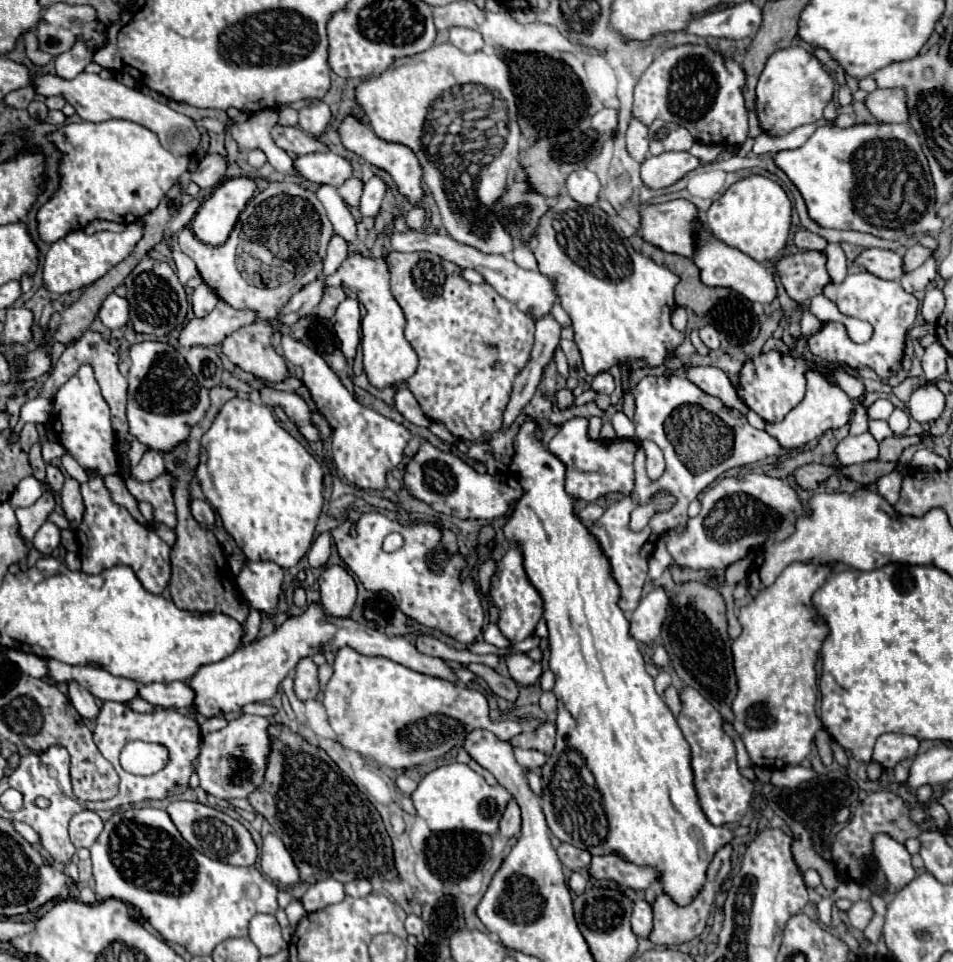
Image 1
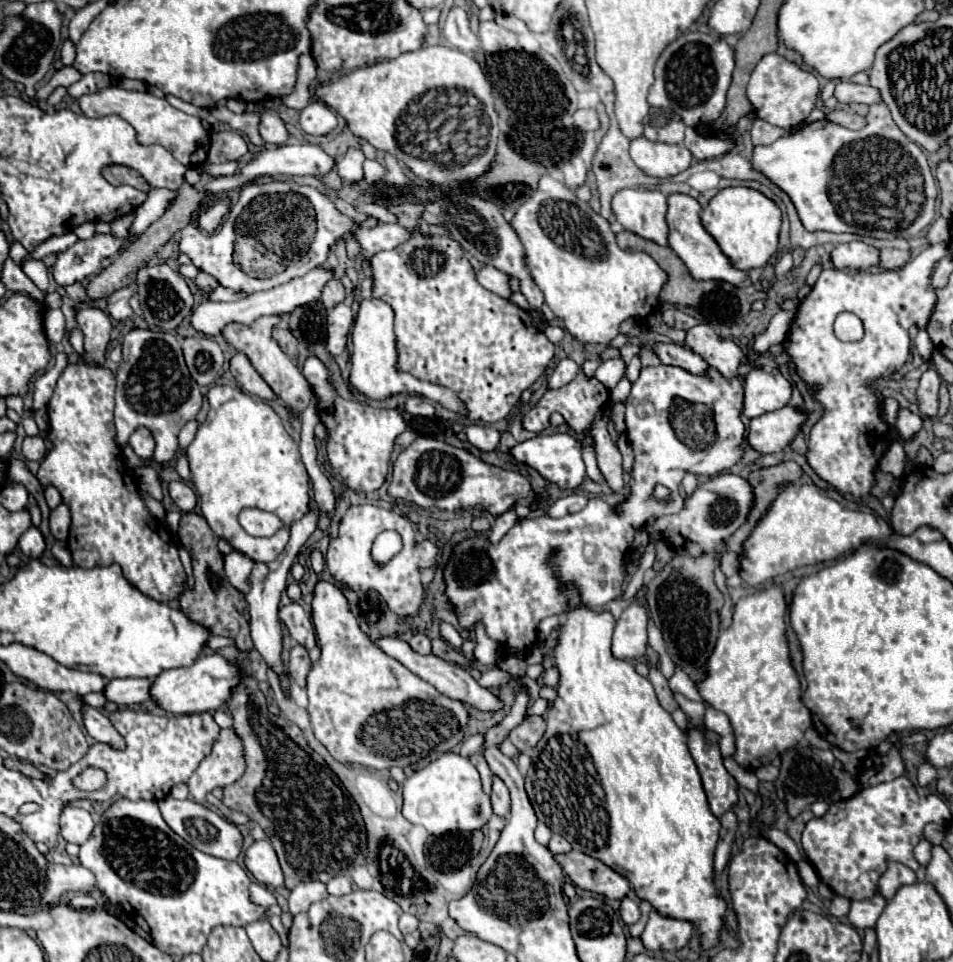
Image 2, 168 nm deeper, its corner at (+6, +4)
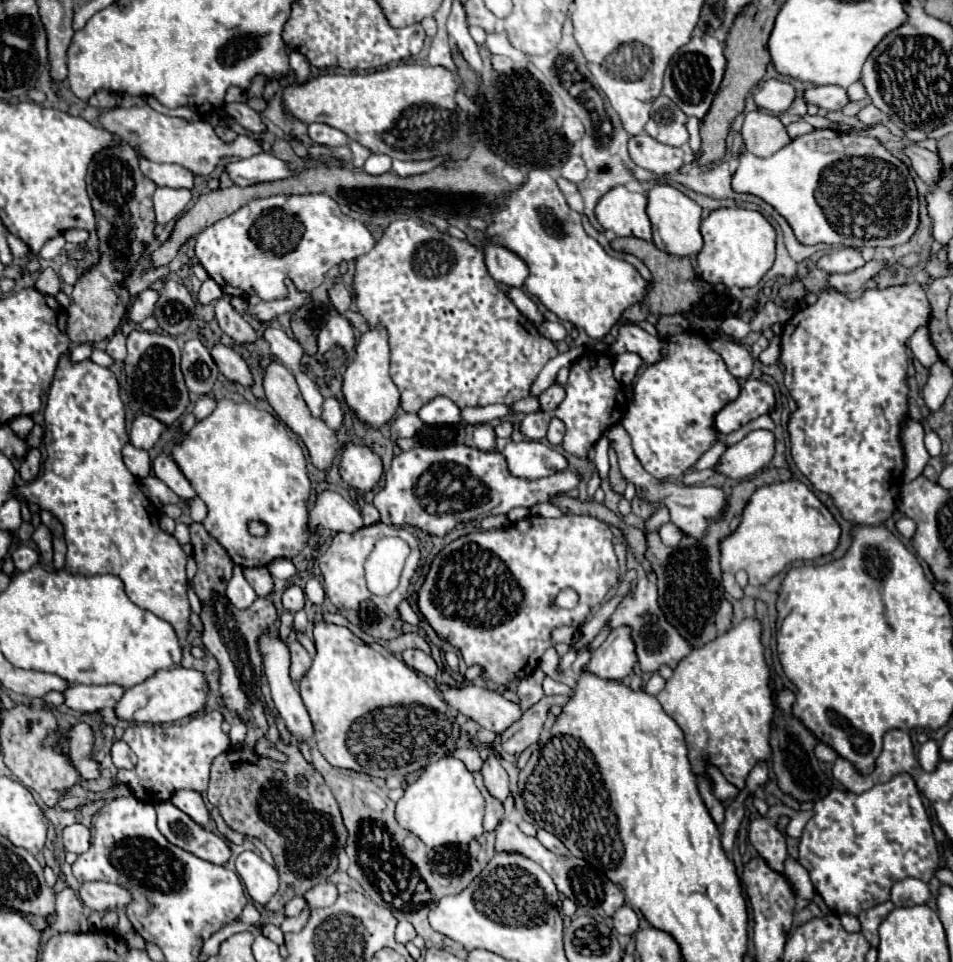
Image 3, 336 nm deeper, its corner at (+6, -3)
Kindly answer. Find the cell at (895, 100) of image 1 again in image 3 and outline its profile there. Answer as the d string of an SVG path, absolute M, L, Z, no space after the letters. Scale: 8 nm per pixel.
M813 86L803 92L803 100L807 104L815 104L825 110L841 110L849 98L841 86Z

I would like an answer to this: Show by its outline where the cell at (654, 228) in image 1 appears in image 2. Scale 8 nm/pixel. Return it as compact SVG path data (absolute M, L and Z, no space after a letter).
M621 189L613 197L617 221L643 239L665 247L667 243L667 195L647 189Z

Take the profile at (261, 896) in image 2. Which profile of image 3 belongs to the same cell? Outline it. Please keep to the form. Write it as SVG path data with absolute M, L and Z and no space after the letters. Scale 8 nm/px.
M249 902L245 908L243 908L243 914L239 916L239 920L241 922L245 922L245 924L249 924L249 926L253 926L255 928L255 934L259 932L259 912L257 912L257 908Z

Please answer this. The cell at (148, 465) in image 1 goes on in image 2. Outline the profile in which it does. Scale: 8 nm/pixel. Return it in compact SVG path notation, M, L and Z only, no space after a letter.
M137 429L131 439L129 439L131 449L135 451L135 455L143 461L151 461L153 453L155 453L155 441L151 437L151 433L147 429Z

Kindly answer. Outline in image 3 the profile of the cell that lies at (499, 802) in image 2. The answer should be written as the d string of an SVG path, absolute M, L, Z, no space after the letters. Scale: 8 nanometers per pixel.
M489 756L489 758L483 762L481 774L483 774L483 778L485 778L485 786L487 786L487 790L491 792L491 796L495 796L495 798L499 798L499 800L505 800L507 794L509 794L509 776L507 776L507 772L503 770L501 762L499 762L495 756Z

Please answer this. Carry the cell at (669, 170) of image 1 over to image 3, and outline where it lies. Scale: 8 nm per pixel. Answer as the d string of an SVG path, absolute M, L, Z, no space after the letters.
M637 134L629 138L631 160L657 176L667 176L683 166L683 150L667 146L651 138L649 134Z

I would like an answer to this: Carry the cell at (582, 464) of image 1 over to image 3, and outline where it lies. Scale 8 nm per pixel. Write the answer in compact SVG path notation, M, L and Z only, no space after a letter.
M535 440L509 442L503 454L507 470L517 478L545 478L567 468L567 460L557 450Z

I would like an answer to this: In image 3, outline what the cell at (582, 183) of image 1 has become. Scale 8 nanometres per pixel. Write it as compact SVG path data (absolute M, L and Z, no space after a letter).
M581 156L567 158L567 162L561 168L561 176L567 178L567 180L571 180L571 182L575 182L575 184L579 184L587 176L587 168L585 168L583 158Z

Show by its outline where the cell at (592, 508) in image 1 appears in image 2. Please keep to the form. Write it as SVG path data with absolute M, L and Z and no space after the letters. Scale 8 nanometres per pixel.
M573 493L573 495L567 495L567 497L559 499L559 501L549 509L549 515L551 515L551 517L563 517L563 515L567 515L567 513L581 511L585 505L587 505L587 497Z

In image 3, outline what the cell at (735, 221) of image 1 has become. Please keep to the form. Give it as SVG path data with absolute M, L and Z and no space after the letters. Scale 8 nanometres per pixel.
M721 208L711 212L701 222L703 248L695 262L699 268L699 278L711 284L751 288L755 286L775 260L775 230L773 226L753 210L745 208Z

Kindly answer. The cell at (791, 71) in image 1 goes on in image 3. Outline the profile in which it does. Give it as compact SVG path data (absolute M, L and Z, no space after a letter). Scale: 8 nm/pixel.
M767 80L767 82L763 82L761 90L753 98L755 98L755 104L763 110L783 112L791 106L791 102L795 98L795 88L781 80Z

